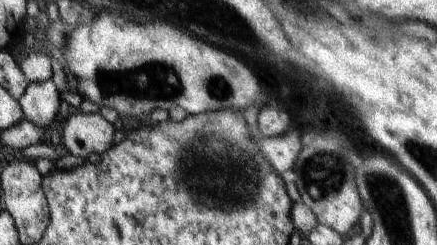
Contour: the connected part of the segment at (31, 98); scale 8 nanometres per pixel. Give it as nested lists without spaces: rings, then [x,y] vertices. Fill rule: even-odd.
[[[29,82],[25,92],[17,99],[24,117],[35,126],[48,129],[60,107],[61,93],[54,82]]]

